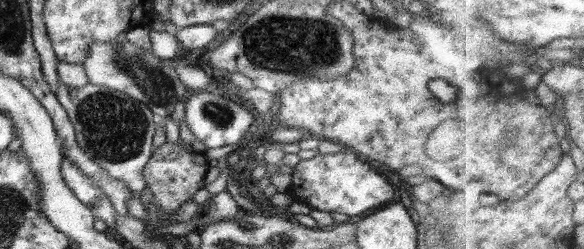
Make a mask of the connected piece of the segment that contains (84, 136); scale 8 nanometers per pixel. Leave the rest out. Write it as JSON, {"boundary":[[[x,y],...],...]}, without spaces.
{"boundary":[[[58,82],[55,95],[74,124],[78,146],[108,171],[110,177],[119,179],[128,187],[132,193],[128,211],[131,216],[144,219],[146,207],[140,197],[146,185],[144,166],[154,151],[152,143],[158,120],[155,113],[144,102],[102,85],[86,84],[84,87],[71,88]]]}

